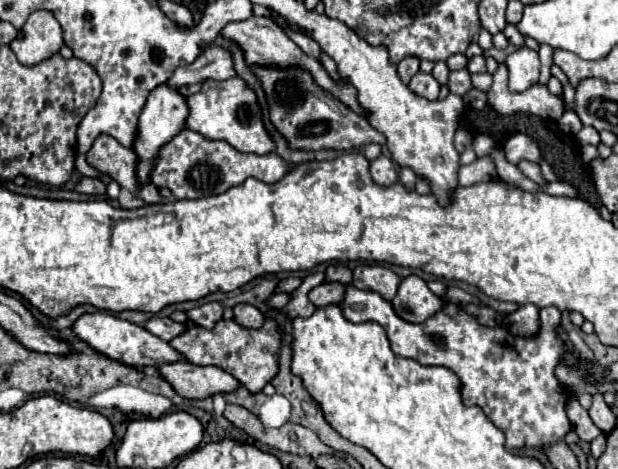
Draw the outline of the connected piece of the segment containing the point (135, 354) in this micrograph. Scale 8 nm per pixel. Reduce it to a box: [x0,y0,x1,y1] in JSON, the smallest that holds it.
[73,313,183,367]

